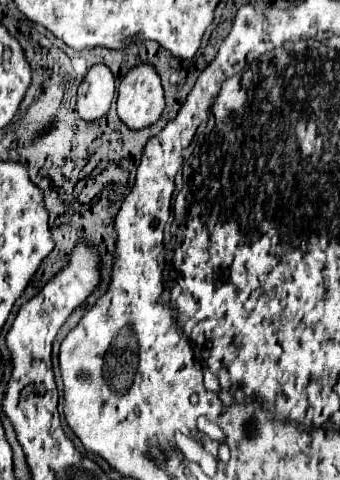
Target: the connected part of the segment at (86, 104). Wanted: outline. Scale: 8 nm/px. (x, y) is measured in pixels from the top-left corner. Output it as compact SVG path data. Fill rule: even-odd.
M105 64L89 68L77 90L77 112L83 120L99 120L107 114L115 96L115 78Z

